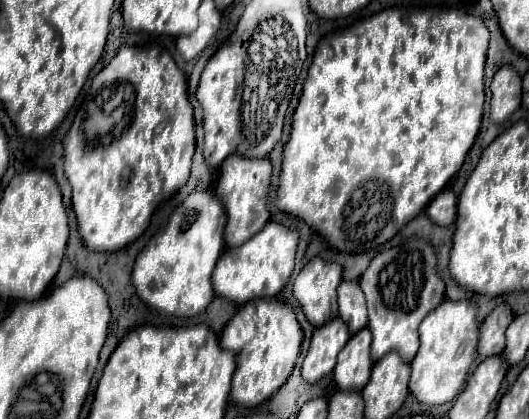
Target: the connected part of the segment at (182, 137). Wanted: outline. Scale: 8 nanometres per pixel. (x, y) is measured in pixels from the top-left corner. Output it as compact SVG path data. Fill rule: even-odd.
M122 46L118 50L118 54L112 58L112 62L92 80L90 86L90 94L86 94L82 106L76 112L74 124L68 130L68 134L64 136L64 174L72 186L72 208L76 212L76 220L78 220L78 232L80 238L84 242L86 248L96 250L96 252L116 252L122 250L124 246L128 246L130 242L134 242L150 224L150 218L154 214L154 210L158 208L160 202L168 200L174 196L174 192L178 192L190 176L190 164L192 164L192 156L194 156L194 114L192 114L192 106L188 102L186 96L186 82L184 82L184 74L182 70L176 66L174 58L170 56L168 50L164 50L162 46Z

